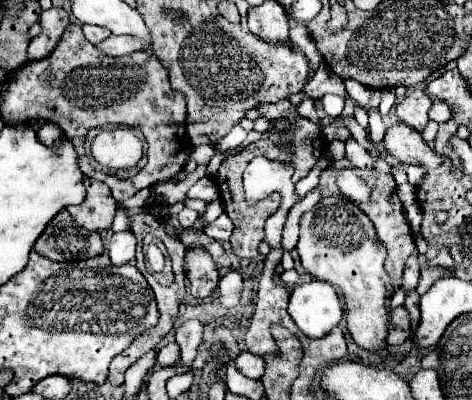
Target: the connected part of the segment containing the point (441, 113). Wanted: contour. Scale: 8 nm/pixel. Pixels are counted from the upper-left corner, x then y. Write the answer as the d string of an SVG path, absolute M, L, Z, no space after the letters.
M435 99L429 112L429 119L434 120L434 122L444 122L444 120L448 120L450 115L452 113L448 105L443 101Z

